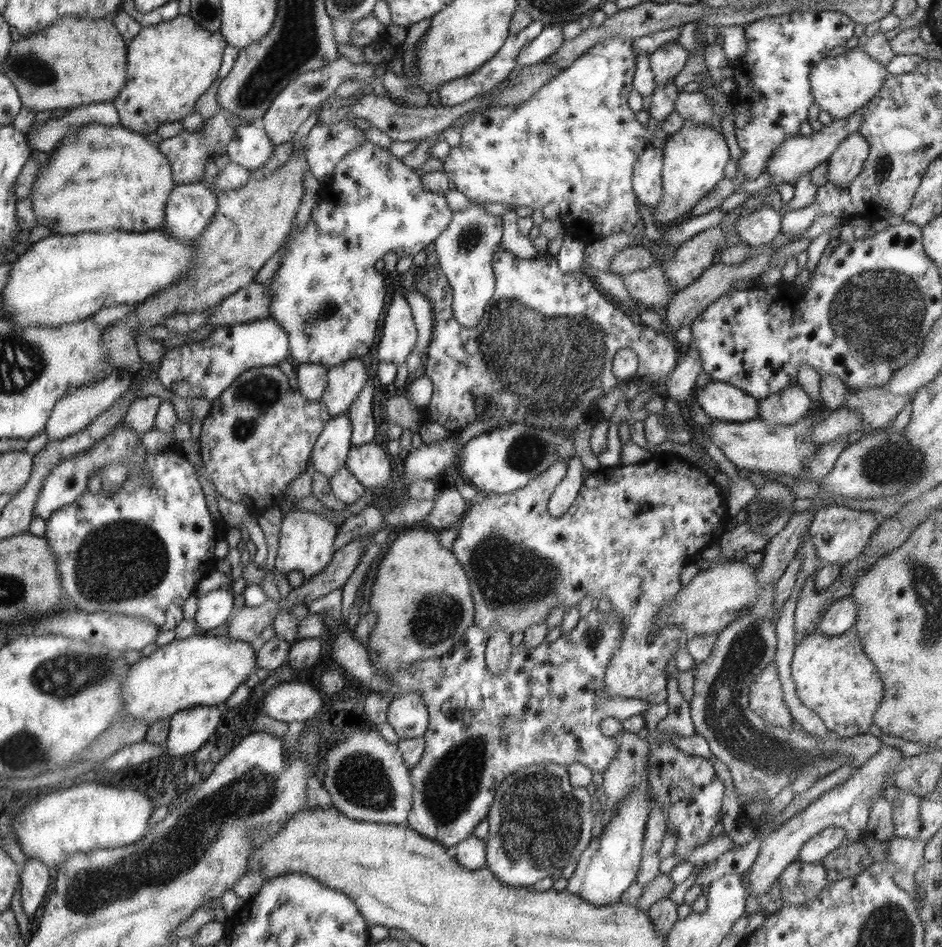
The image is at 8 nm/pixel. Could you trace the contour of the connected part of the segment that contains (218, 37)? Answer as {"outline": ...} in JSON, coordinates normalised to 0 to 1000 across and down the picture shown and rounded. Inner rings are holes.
{"outline":[[[200,15],[189,16],[184,21],[170,23],[168,26],[151,29],[146,38],[137,46],[137,88],[118,108],[124,114],[131,134],[161,145],[175,129],[193,129],[197,122],[207,118],[210,103],[231,82],[240,44],[232,33],[217,32]]]}

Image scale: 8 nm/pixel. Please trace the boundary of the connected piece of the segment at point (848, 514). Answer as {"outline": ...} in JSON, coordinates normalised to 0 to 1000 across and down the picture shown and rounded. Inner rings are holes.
{"outline":[[[889,532],[879,533],[879,536],[866,536],[859,564],[869,589],[868,600],[872,602],[883,597],[892,597],[893,601],[900,599],[902,593],[921,578],[930,558],[936,553],[936,550],[934,543],[924,539],[911,540]]]}

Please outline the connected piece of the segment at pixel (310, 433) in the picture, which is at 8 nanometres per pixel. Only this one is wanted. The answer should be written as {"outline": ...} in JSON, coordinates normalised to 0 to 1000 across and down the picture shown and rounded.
{"outline":[[[294,385],[278,386],[266,389],[258,393],[256,397],[247,404],[247,408],[241,410],[231,421],[224,424],[224,431],[219,441],[214,444],[214,454],[211,466],[211,477],[217,489],[215,498],[219,499],[223,507],[227,510],[230,520],[239,527],[246,531],[255,531],[263,536],[265,543],[274,543],[278,541],[282,534],[291,532],[291,526],[299,524],[301,515],[310,509],[317,501],[326,496],[328,491],[329,480],[334,470],[335,464],[340,460],[344,449],[352,439],[349,437],[347,429],[340,422],[327,422],[317,412],[308,410],[306,398],[301,395],[301,391]]]}

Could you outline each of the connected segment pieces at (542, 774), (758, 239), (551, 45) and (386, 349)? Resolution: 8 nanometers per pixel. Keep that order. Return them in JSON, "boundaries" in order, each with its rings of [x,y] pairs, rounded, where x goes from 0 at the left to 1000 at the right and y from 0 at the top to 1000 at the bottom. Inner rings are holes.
{"boundaries":[[[[583,805],[551,811],[541,822],[531,827],[517,860],[519,882],[516,887],[516,914],[535,933],[542,937],[565,938],[571,929],[597,920],[605,908],[613,907],[626,891],[632,862],[626,853],[624,834],[611,832],[605,827],[601,809]]],[[[811,216],[780,234],[780,245],[796,261],[816,257],[829,245],[829,228],[818,216]]],[[[597,26],[579,27],[574,32],[573,38],[550,57],[548,64],[552,72],[571,68],[586,59],[599,44],[601,43]]],[[[420,307],[414,319],[411,335],[406,342],[401,380],[423,386],[432,381],[442,364],[443,346],[436,325],[429,310]]]]}

